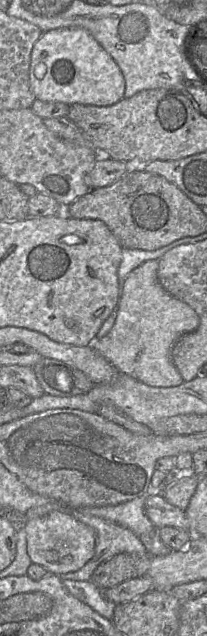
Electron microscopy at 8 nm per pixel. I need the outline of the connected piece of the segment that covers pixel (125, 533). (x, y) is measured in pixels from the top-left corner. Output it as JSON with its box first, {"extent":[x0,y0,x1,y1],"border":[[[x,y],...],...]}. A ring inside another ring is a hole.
{"extent":[58,508,147,581],"border":[[[70,508],[64,509],[64,512],[70,513],[75,519],[95,531],[96,546],[93,557],[82,568],[75,572],[58,575],[62,579],[88,581],[99,564],[117,554],[134,553],[143,555],[147,553],[139,537],[128,528],[103,518],[85,515],[77,508]]]}

